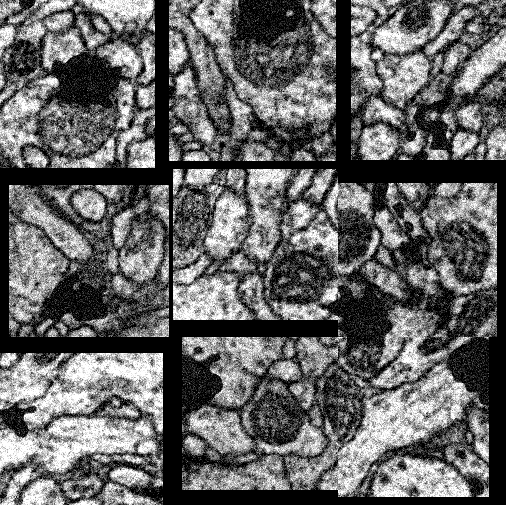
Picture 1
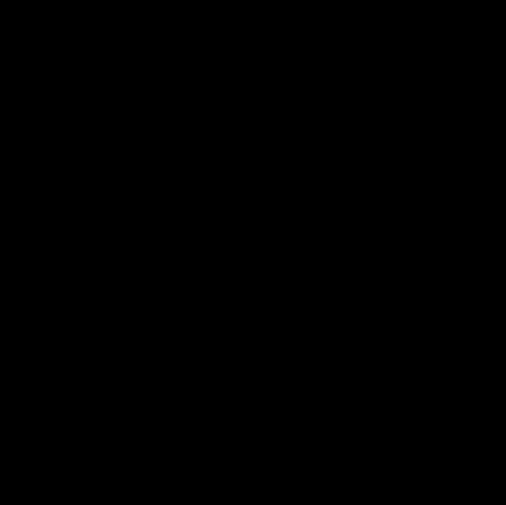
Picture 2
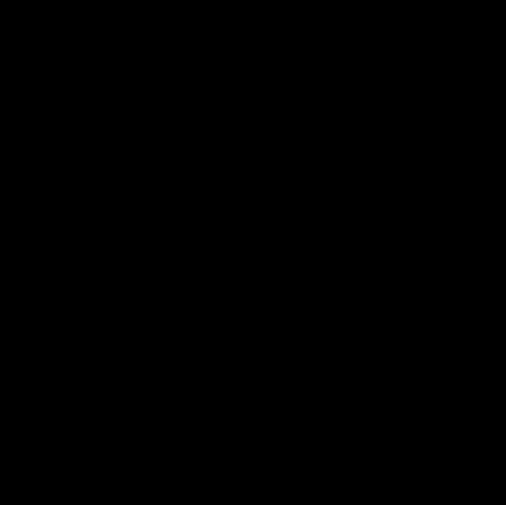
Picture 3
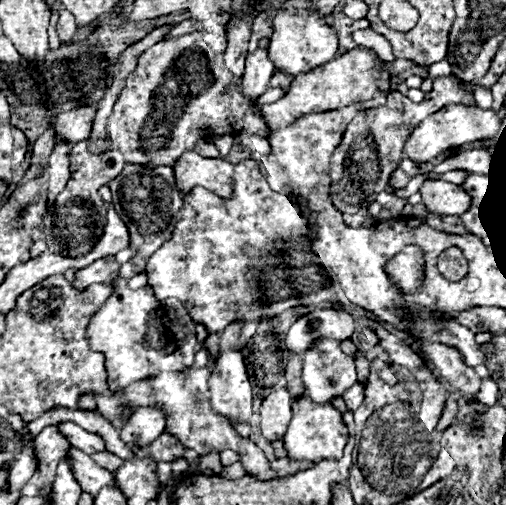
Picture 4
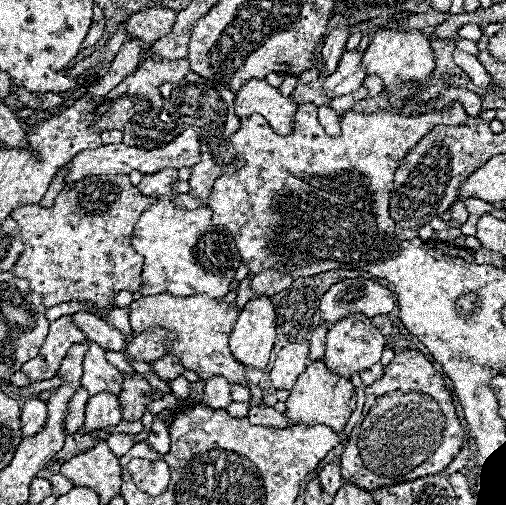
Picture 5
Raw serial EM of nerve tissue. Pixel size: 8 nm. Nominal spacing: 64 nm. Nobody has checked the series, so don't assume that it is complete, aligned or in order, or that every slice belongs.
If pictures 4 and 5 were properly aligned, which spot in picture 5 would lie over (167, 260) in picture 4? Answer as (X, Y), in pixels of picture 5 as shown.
(231, 187)

